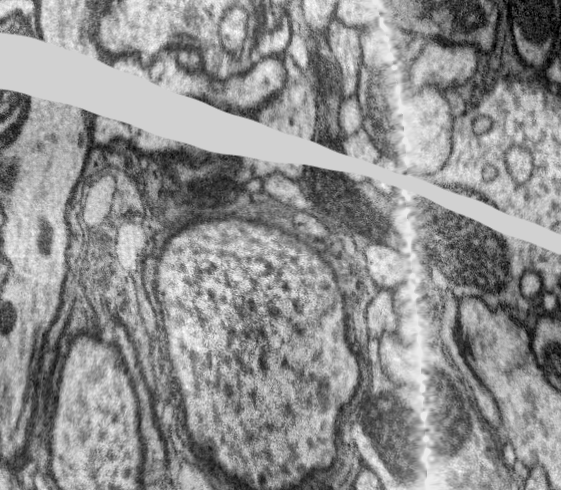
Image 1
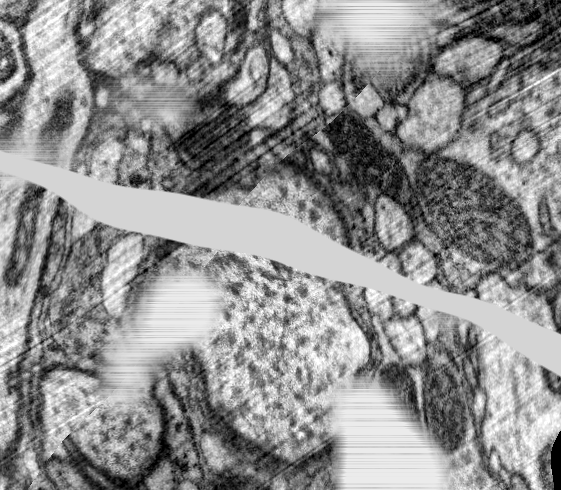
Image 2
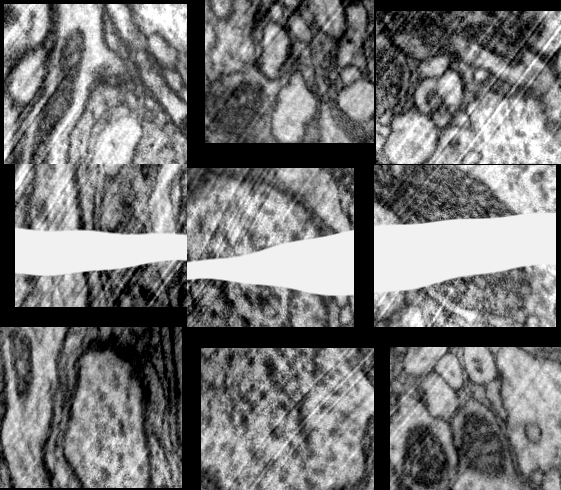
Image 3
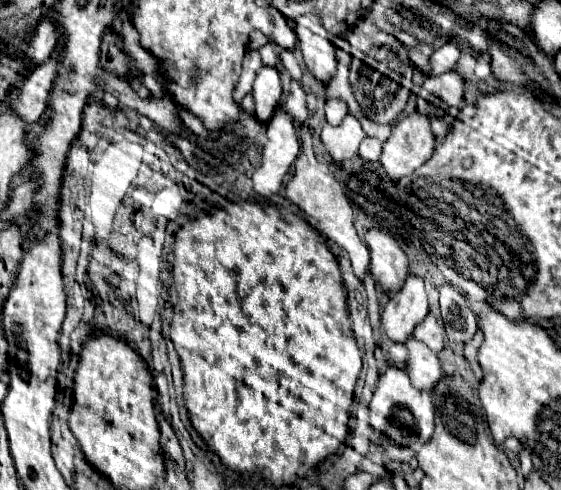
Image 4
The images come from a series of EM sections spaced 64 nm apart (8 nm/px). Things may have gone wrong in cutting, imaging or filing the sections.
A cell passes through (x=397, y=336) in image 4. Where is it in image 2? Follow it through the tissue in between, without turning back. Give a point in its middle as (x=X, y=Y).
(x=419, y=267)

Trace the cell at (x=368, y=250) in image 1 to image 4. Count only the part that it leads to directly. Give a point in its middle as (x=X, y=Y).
(x=390, y=266)

